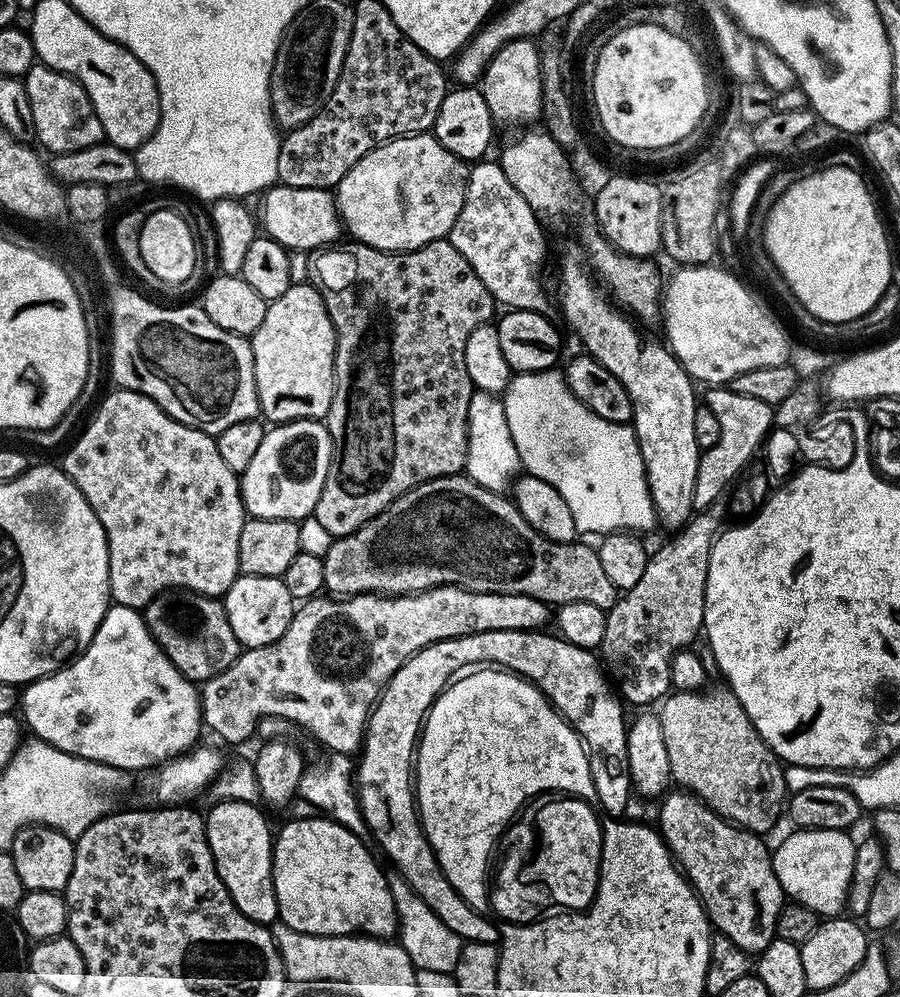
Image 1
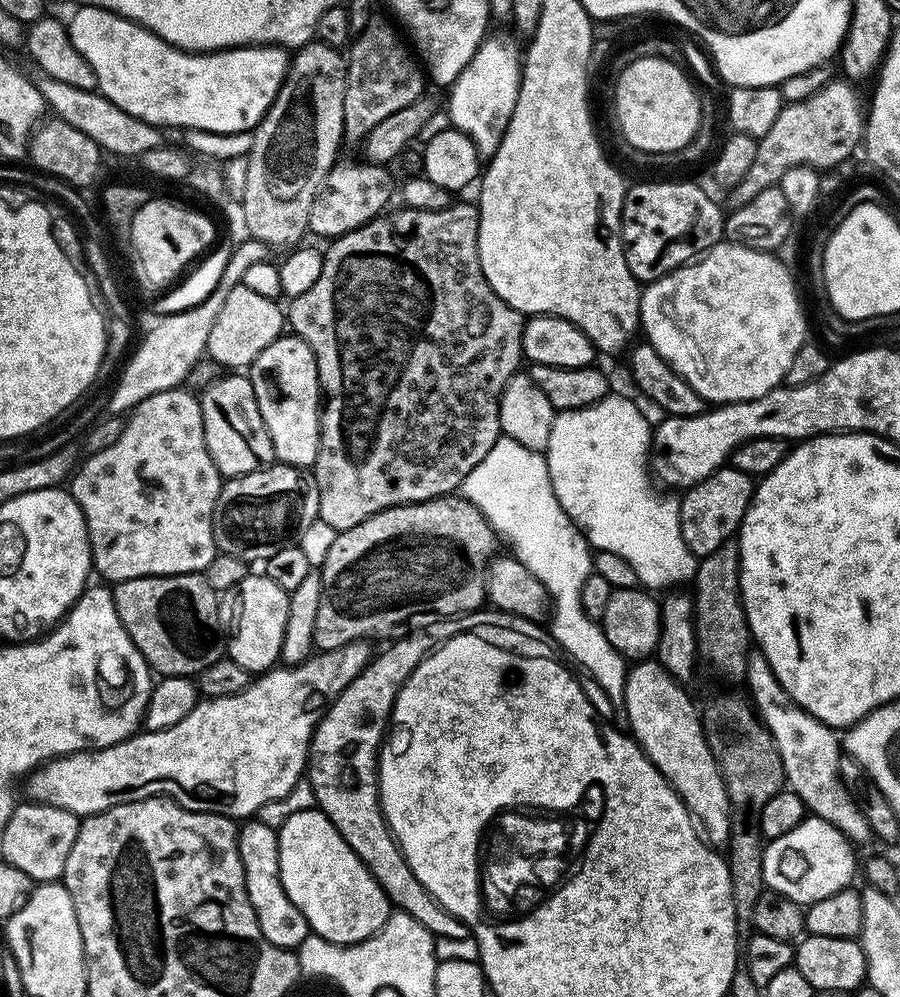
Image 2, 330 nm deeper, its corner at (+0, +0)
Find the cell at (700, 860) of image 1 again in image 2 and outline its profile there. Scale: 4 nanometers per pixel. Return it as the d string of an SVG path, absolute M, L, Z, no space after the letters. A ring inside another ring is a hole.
M645 658L633 663L628 668L624 687L627 727L648 761L679 794L689 816L702 829L703 839L709 845L724 846L731 834L727 786L704 736L701 713L692 705L688 691L655 659Z

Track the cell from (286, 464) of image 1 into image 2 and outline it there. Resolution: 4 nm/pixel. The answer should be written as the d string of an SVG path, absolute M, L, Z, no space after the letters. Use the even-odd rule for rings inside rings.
M277 462L245 476L233 476L223 481L220 497L214 506L212 529L216 551L249 562L263 562L270 558L270 554L278 554L278 550L289 547L299 537L305 523L317 519L317 516L318 486L305 469Z

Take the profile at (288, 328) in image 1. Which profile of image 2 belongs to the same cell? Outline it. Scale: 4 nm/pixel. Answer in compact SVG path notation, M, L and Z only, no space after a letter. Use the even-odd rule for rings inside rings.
M281 334L277 340L270 342L270 346L266 346L266 350L262 350L262 354L258 354L256 361L250 365L250 379L254 386L254 398L258 398L258 410L262 410L262 422L266 422L266 430L272 439L277 461L295 468L311 469L320 449L322 393L316 359L310 346L306 346L301 336Z

